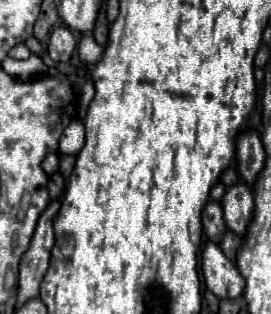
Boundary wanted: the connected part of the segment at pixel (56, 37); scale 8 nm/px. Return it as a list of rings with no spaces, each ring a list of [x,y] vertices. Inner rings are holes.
[[[57,27],[49,35],[49,57],[53,61],[69,61],[75,51],[75,37],[67,27]]]

